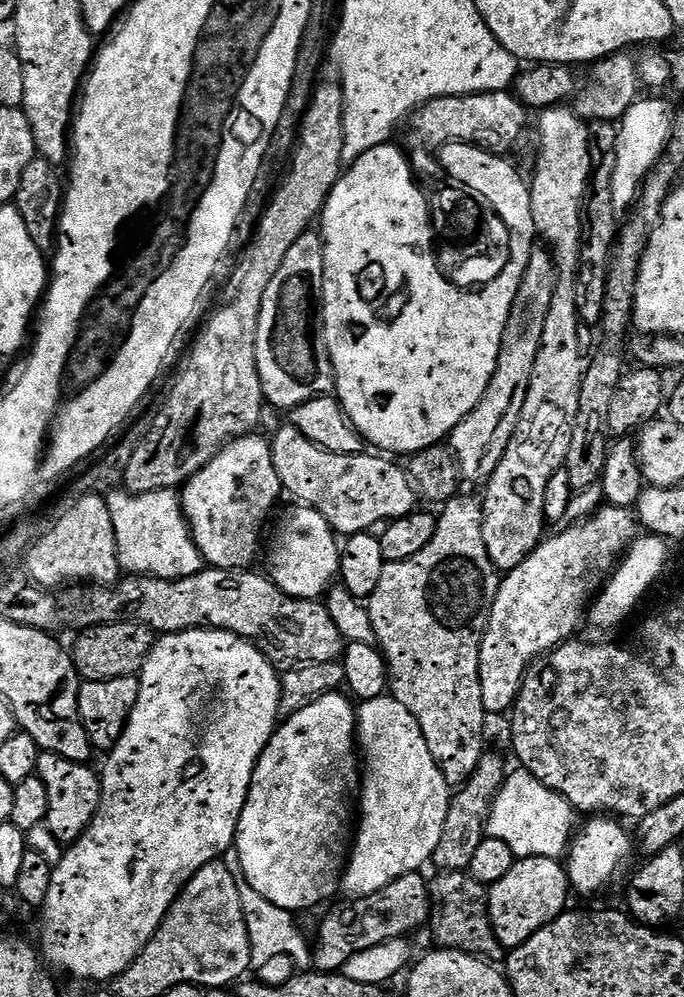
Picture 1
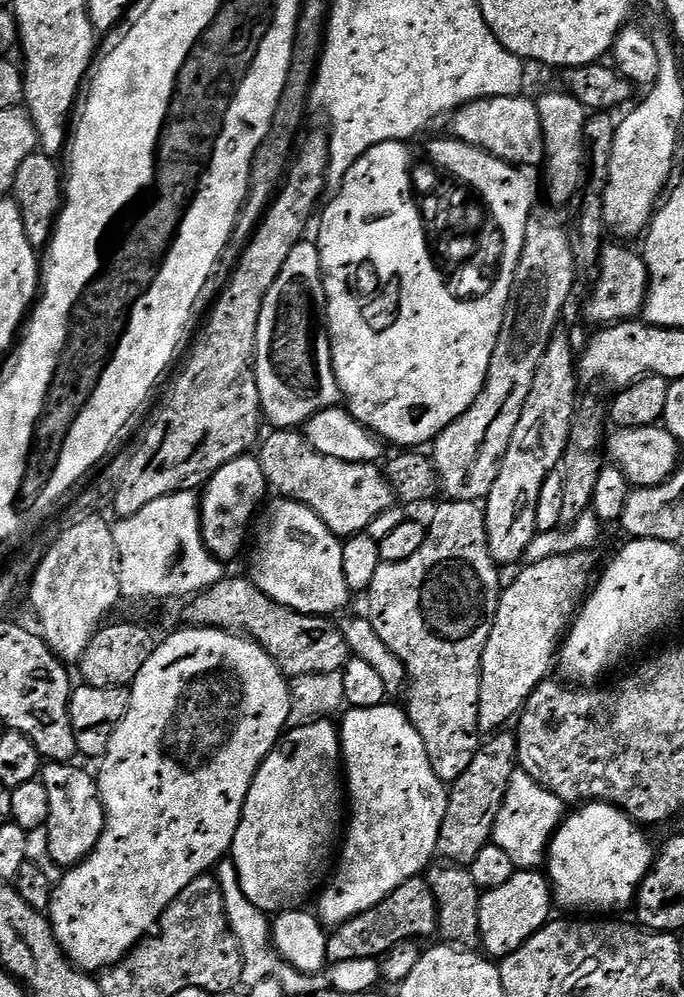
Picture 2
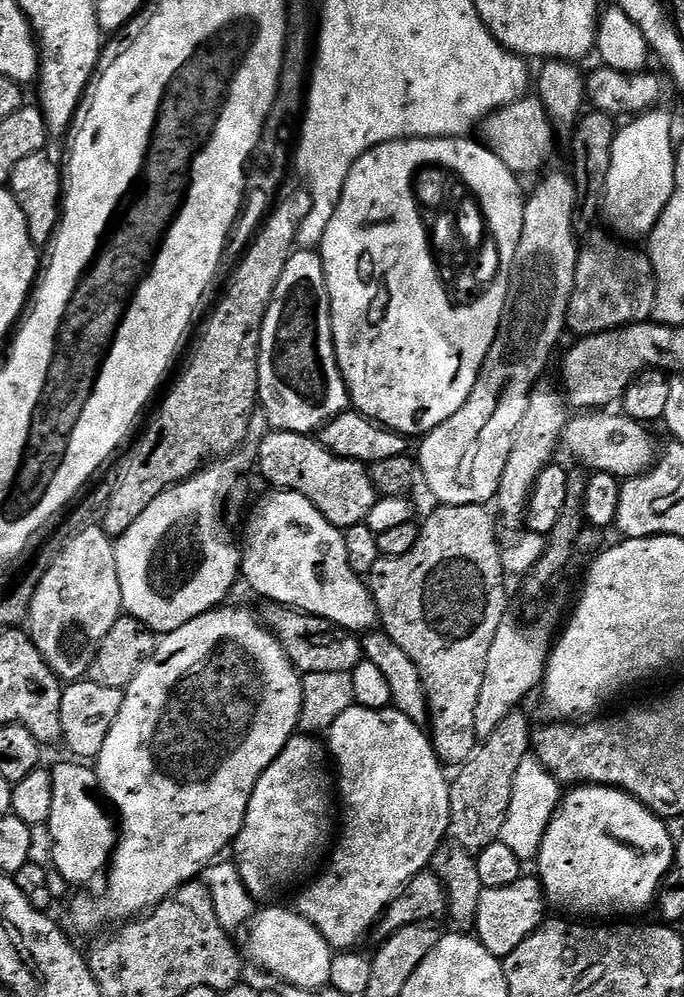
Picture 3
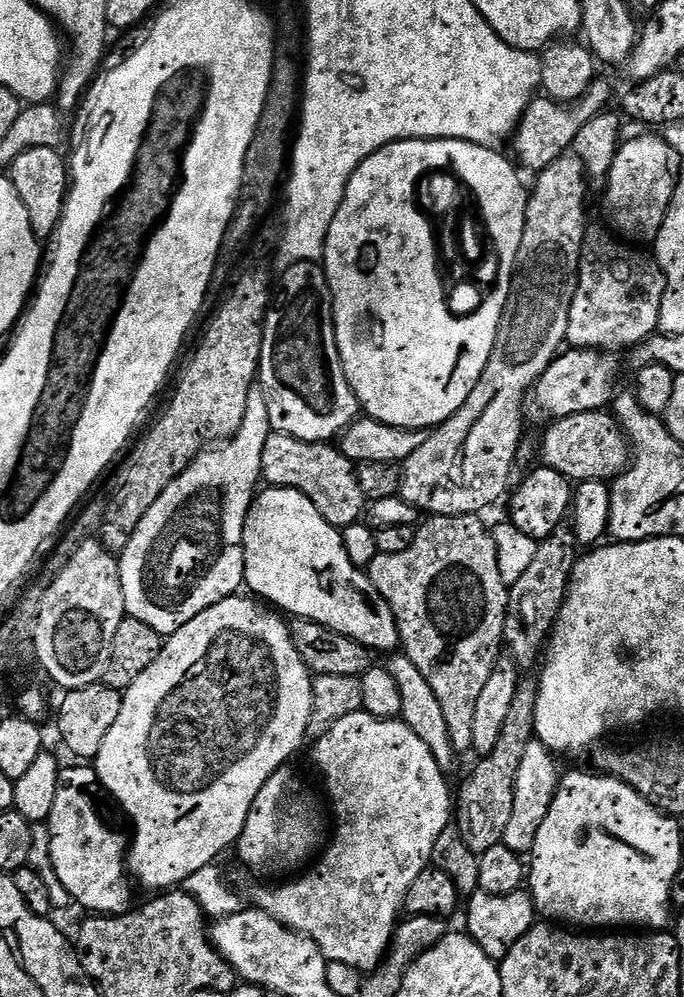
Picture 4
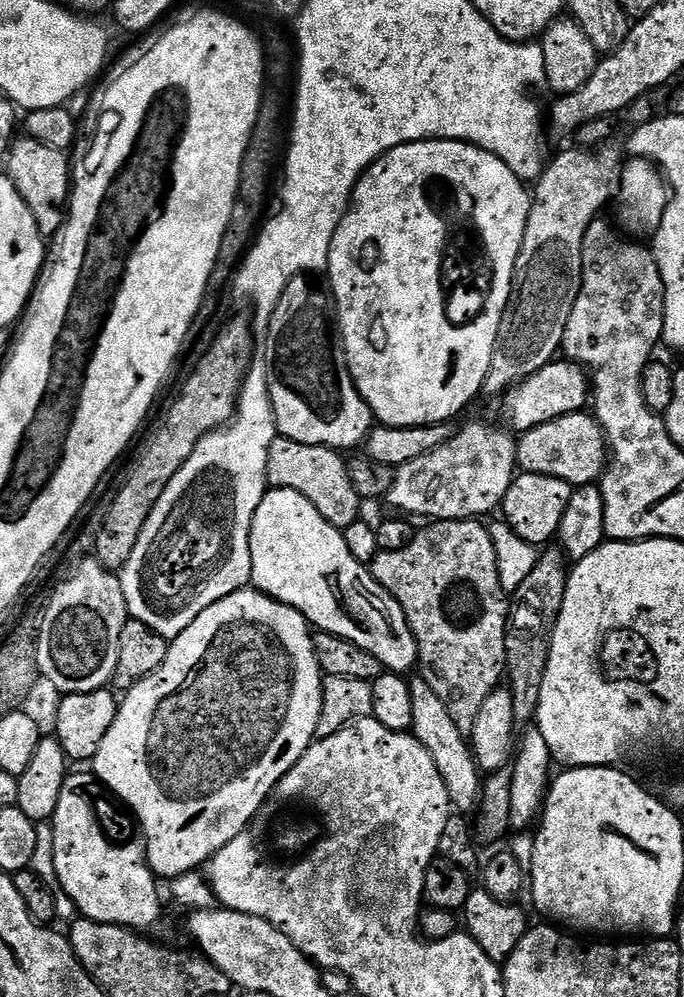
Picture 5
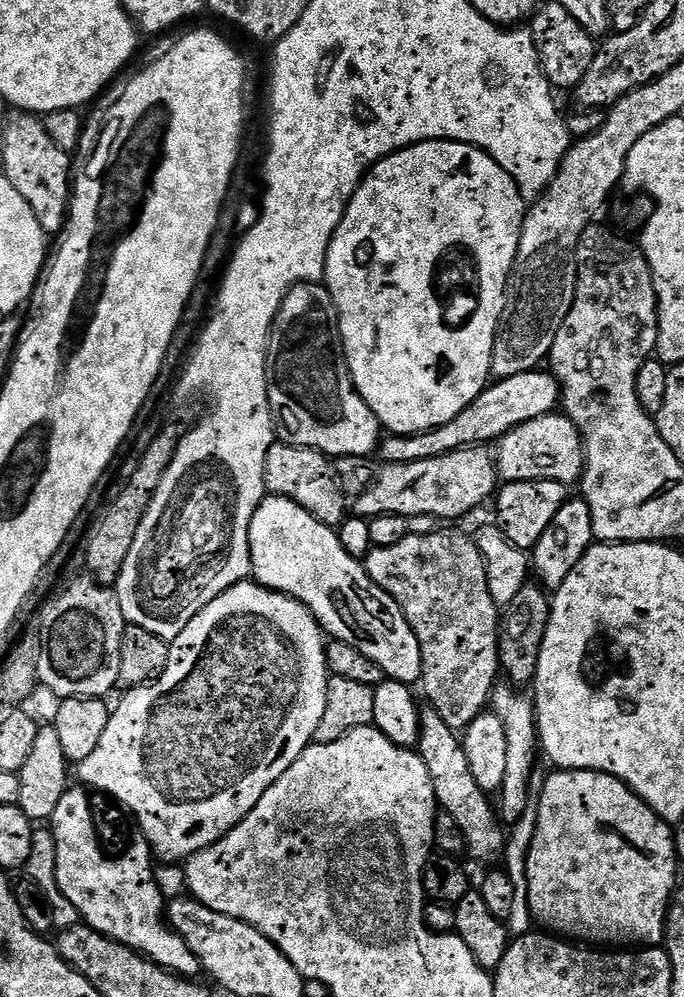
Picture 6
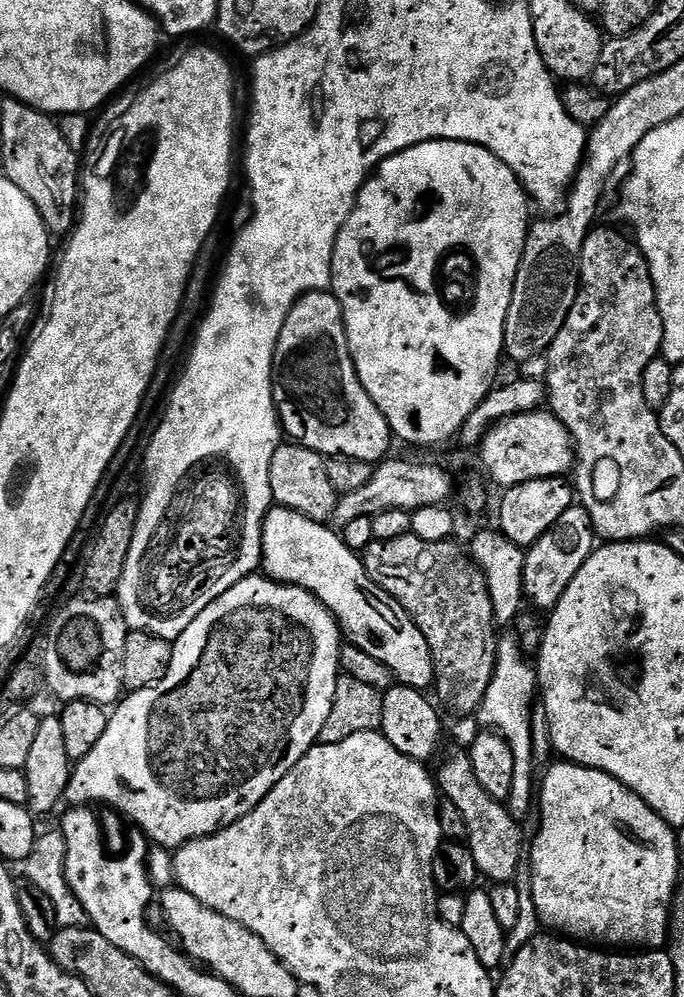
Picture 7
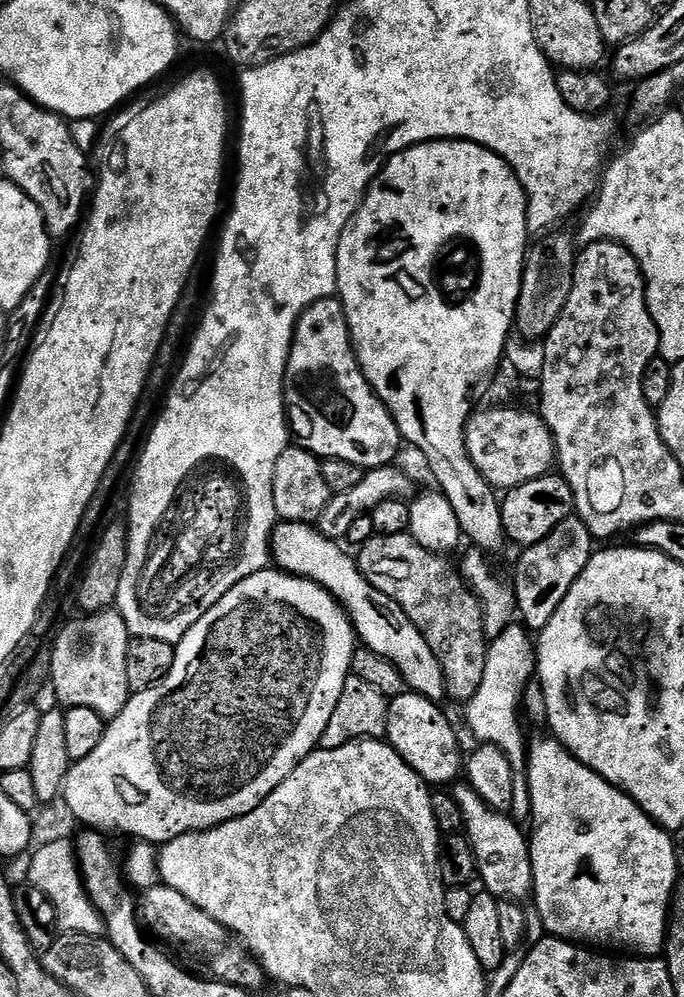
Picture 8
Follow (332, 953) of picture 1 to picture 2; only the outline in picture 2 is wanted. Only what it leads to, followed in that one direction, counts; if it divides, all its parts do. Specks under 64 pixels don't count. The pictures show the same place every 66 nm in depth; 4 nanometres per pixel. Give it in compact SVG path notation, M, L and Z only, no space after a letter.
M423 875L410 878L398 886L380 904L350 918L344 924L335 925L328 932L328 960L341 964L351 960L376 960L387 955L400 943L415 941L416 936L437 935L436 897Z

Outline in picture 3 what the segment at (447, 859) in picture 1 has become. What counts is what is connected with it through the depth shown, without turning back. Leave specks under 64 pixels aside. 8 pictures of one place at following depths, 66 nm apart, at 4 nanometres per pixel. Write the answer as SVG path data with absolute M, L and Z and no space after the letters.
M524 710L506 714L502 722L494 730L494 734L481 739L472 757L459 769L460 772L450 784L450 822L448 836L451 843L471 854L486 850L486 846L497 843L500 839L502 822L506 822L506 810L510 810L510 794L514 794L514 774L518 774L518 766L522 766L522 758L529 755L532 746L534 724L528 721Z

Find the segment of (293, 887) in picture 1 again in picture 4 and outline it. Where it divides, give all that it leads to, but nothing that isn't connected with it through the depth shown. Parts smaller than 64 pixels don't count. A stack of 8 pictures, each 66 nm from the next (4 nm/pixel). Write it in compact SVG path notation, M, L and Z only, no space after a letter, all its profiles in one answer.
M292 766L280 768L269 780L267 780L267 782L265 782L262 786L262 790L258 790L258 798L254 798L252 812L246 818L246 826L242 830L242 834L238 841L241 862L248 864L249 870L257 872L260 876L284 878L289 874L299 873L301 869L303 869L305 865L325 847L325 844L324 812L320 809L320 804L316 801L315 794L296 777L296 772L292 769Z

